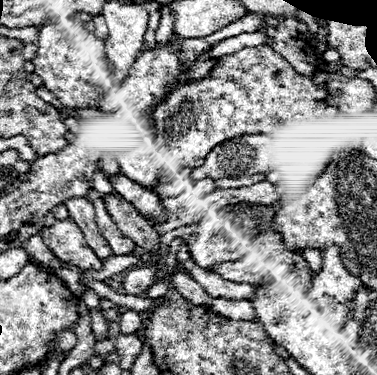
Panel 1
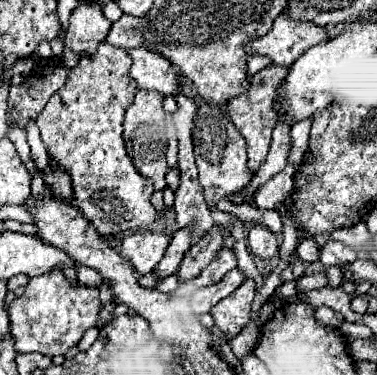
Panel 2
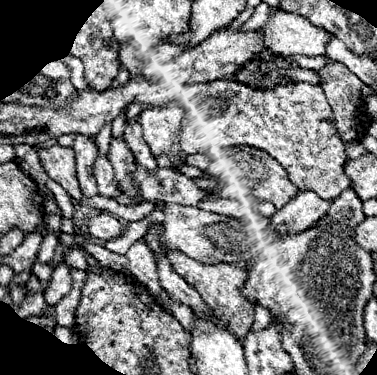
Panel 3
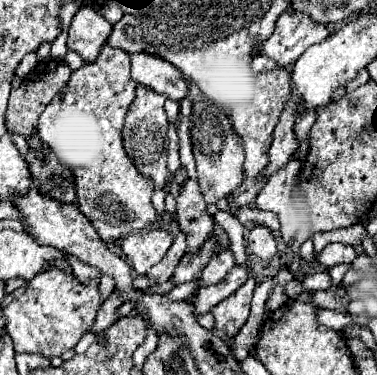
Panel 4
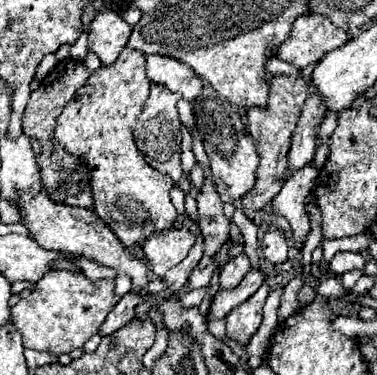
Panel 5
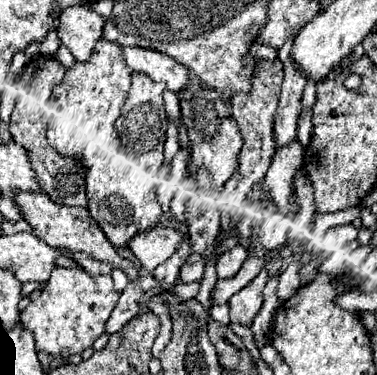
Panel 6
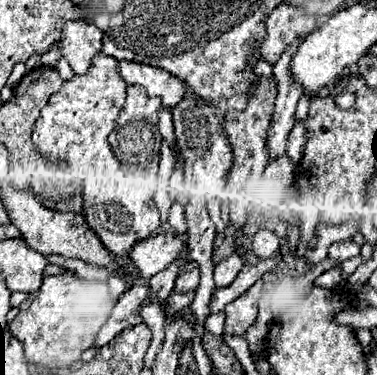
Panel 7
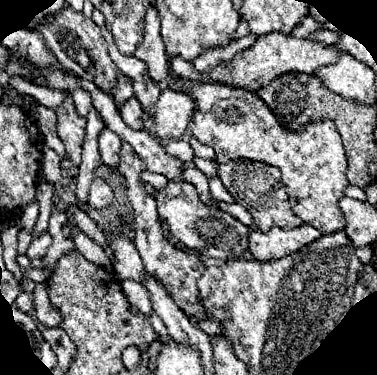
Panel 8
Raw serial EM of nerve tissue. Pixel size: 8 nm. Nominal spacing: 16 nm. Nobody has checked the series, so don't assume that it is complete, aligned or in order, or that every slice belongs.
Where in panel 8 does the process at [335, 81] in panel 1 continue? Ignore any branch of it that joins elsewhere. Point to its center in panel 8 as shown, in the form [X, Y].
[364, 224]

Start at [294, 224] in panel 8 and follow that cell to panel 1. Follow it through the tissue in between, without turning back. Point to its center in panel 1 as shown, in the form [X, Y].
[244, 156]

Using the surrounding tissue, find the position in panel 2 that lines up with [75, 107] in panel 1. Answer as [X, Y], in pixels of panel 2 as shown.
[99, 310]

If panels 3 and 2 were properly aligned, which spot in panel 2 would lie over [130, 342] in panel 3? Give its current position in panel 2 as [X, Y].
[355, 161]

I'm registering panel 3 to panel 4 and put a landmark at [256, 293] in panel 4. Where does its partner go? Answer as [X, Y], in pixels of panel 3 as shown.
[65, 193]

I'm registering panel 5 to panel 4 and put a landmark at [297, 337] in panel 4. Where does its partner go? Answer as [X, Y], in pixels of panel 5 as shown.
[310, 343]

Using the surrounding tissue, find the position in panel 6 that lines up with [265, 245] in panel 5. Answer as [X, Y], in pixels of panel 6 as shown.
[263, 233]

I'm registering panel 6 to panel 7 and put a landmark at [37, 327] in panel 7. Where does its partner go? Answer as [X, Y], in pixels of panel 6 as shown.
[47, 317]

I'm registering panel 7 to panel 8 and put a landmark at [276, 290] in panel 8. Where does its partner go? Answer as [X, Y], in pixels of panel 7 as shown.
[192, 52]

